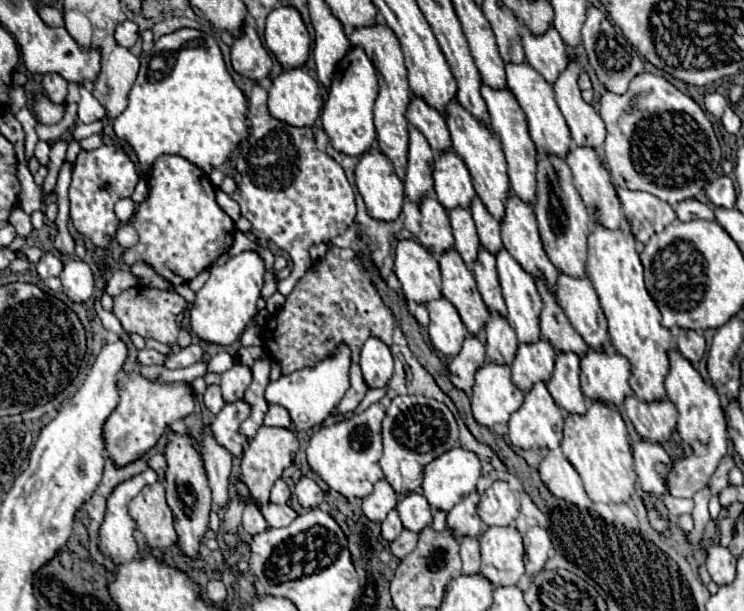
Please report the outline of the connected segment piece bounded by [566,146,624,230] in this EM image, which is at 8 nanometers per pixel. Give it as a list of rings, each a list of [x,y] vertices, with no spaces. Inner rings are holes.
[[[576,146],[576,148],[570,150],[570,154],[566,156],[566,164],[568,164],[570,170],[572,170],[574,186],[576,186],[578,194],[582,196],[582,200],[584,200],[588,212],[592,214],[594,222],[600,224],[600,226],[604,226],[604,228],[610,228],[610,230],[620,228],[620,222],[622,222],[622,218],[624,218],[624,216],[622,216],[622,206],[620,206],[620,200],[618,200],[618,196],[616,196],[616,190],[614,190],[614,186],[612,186],[612,182],[610,182],[610,174],[608,174],[608,168],[606,168],[604,162],[602,162],[602,156],[600,156],[596,150],[588,148],[588,146],[584,146],[584,148]]]

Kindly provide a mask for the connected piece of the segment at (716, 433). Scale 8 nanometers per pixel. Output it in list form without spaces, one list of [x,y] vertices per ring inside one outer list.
[[[670,352],[670,372],[666,376],[666,392],[670,402],[676,406],[678,418],[678,434],[684,446],[690,446],[690,452],[674,464],[668,476],[668,492],[676,498],[692,498],[700,488],[708,486],[710,476],[714,474],[720,458],[728,450],[728,432],[726,418],[720,404],[718,392],[708,386],[702,376],[692,368],[692,364],[678,352]]]

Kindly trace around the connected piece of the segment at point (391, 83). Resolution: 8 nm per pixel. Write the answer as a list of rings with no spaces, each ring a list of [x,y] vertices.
[[[370,26],[370,28],[356,28],[350,32],[350,42],[354,46],[360,46],[366,50],[368,58],[372,60],[378,82],[380,82],[380,94],[376,98],[374,106],[374,126],[378,134],[378,146],[382,154],[392,162],[396,176],[404,180],[406,174],[406,162],[408,162],[408,120],[406,120],[406,110],[408,110],[408,100],[412,98],[410,86],[408,86],[408,72],[404,66],[404,56],[400,50],[400,44],[396,40],[396,34],[388,26]]]

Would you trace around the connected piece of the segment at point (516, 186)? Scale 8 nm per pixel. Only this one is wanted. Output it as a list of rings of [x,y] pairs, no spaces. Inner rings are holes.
[[[482,86],[482,96],[488,104],[488,112],[490,112],[490,120],[492,120],[492,130],[494,134],[500,138],[506,162],[508,162],[508,176],[510,176],[510,188],[512,192],[524,200],[526,204],[534,204],[536,202],[536,146],[528,134],[528,126],[526,126],[526,116],[520,108],[520,104],[516,104],[516,98],[512,96],[512,92],[508,92],[508,88],[504,90],[494,90],[490,86]]]

